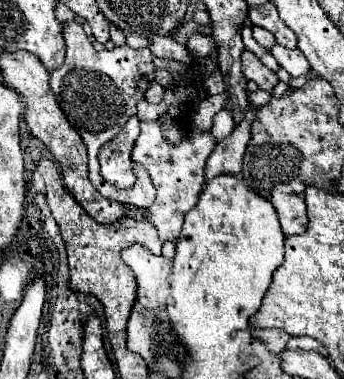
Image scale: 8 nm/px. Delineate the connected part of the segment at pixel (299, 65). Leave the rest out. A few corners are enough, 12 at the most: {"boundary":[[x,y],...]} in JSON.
{"boundary":[[274,44],[270,54],[290,76],[310,70],[300,48]]}

